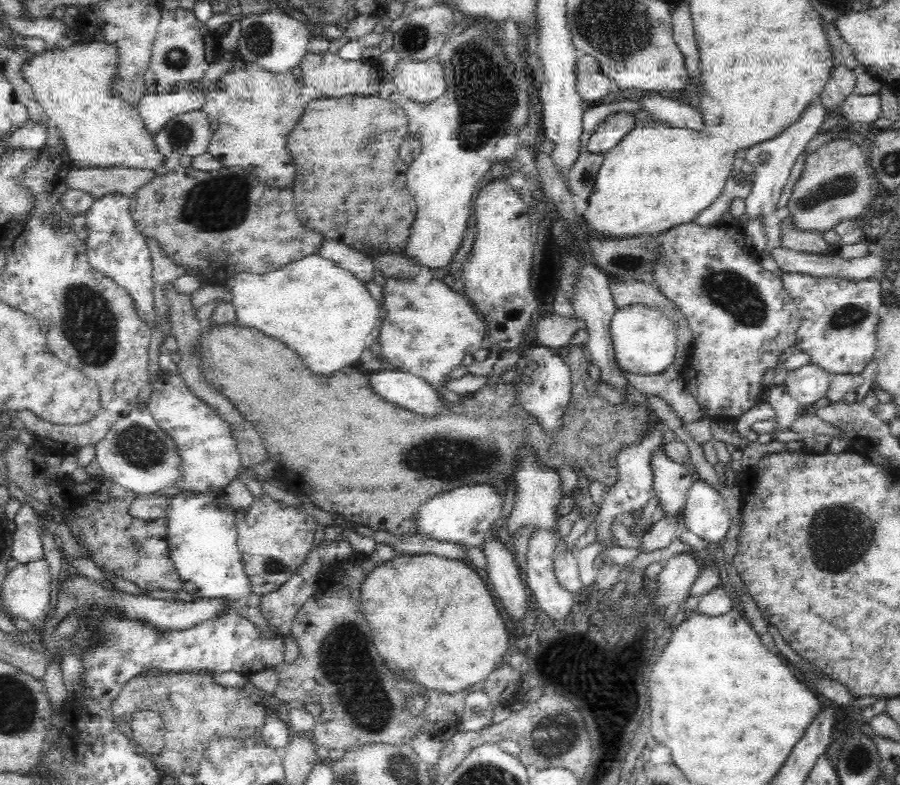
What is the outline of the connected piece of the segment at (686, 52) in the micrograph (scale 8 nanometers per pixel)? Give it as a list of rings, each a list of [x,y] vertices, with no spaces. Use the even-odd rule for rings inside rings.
[[[679,2],[680,8],[672,14],[672,30],[673,39],[678,46],[678,49],[684,55],[685,69],[690,76],[692,84],[691,92],[695,90],[696,78],[698,69],[696,68],[698,54],[696,54],[696,42],[694,42],[694,33],[692,30],[692,19],[689,11],[688,2]]]

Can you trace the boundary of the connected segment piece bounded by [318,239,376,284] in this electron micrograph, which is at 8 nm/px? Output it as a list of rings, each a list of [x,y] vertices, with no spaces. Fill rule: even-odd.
[[[324,239],[319,256],[339,263],[345,270],[352,272],[356,278],[360,279],[364,284],[372,283],[374,280],[374,262],[370,257],[350,249],[344,243],[336,240]]]

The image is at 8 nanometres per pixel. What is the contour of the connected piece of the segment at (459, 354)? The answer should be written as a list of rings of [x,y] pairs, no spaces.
[[[386,279],[382,294],[386,316],[378,334],[380,354],[398,371],[415,374],[432,386],[439,385],[484,340],[484,323],[471,304],[442,280],[433,279],[423,288],[415,281]]]

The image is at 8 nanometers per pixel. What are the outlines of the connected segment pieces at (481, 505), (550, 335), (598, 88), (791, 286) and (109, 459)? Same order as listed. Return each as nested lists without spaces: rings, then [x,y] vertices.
[[[474,483],[439,492],[425,500],[415,516],[416,532],[422,538],[436,542],[460,542],[468,547],[479,547],[490,529],[496,525],[504,508],[504,496],[492,483]]]
[[[552,313],[550,316],[539,316],[535,327],[538,344],[555,351],[566,346],[574,332],[585,328],[585,324],[577,318],[565,318],[563,315]]]
[[[588,54],[576,61],[575,75],[577,76],[577,93],[584,102],[596,104],[610,91],[614,91],[613,80],[603,73],[597,60]]]
[[[784,273],[781,280],[801,319],[796,334],[797,348],[808,355],[809,363],[819,366],[830,377],[862,374],[877,349],[876,325],[879,323],[878,309],[882,304],[880,280],[848,282],[789,273]]]
[[[133,408],[128,416],[119,418],[95,444],[94,460],[102,468],[103,476],[116,482],[124,488],[139,494],[156,493],[160,490],[173,486],[173,482],[179,477],[180,457],[177,455],[171,438],[158,426],[150,409]]]

